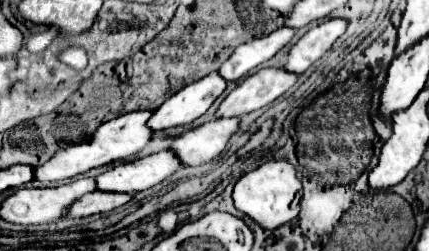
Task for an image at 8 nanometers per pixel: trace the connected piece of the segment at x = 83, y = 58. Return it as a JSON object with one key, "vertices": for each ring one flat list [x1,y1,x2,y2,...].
{"vertices":[[71,47,71,49,65,49,59,57,63,63,71,65,73,69,77,71,83,71,87,67,87,55,83,51,83,47]]}

